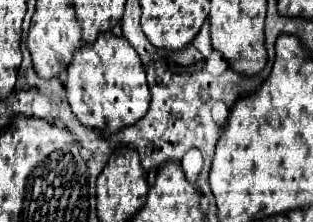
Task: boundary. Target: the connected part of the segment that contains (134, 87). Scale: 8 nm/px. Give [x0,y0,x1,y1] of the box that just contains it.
[66,32,150,132]

